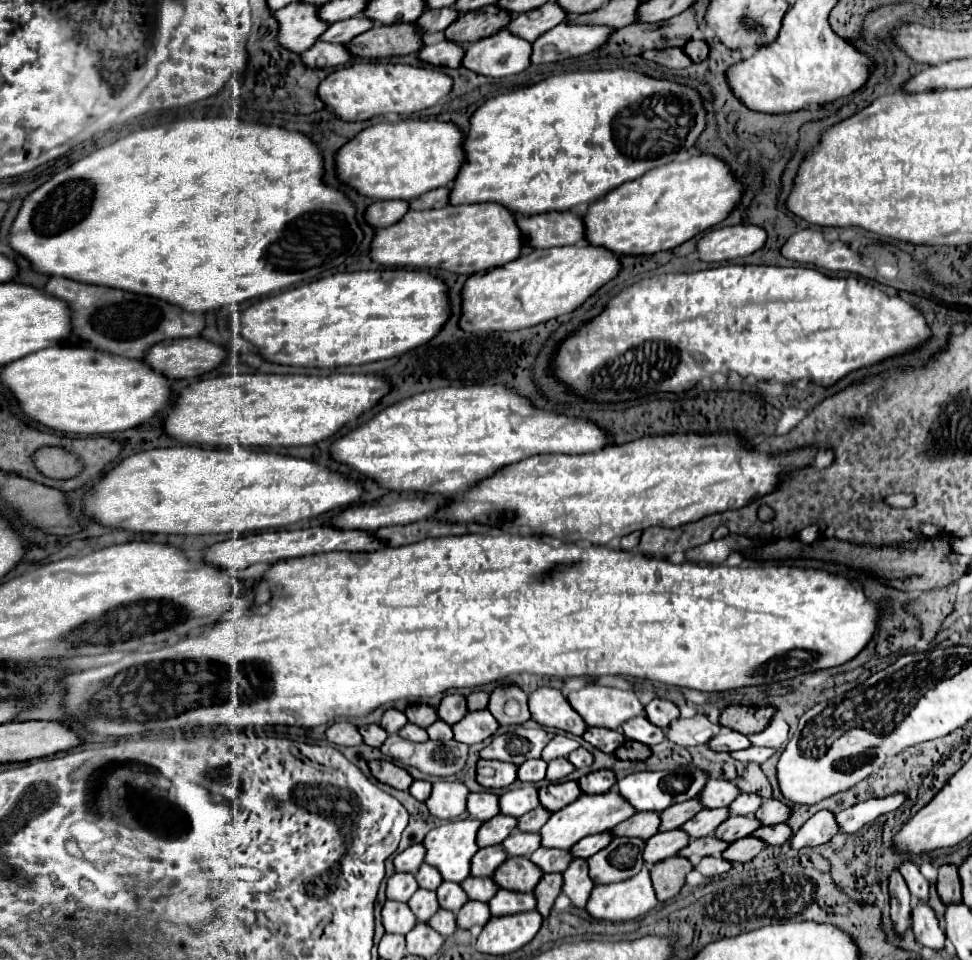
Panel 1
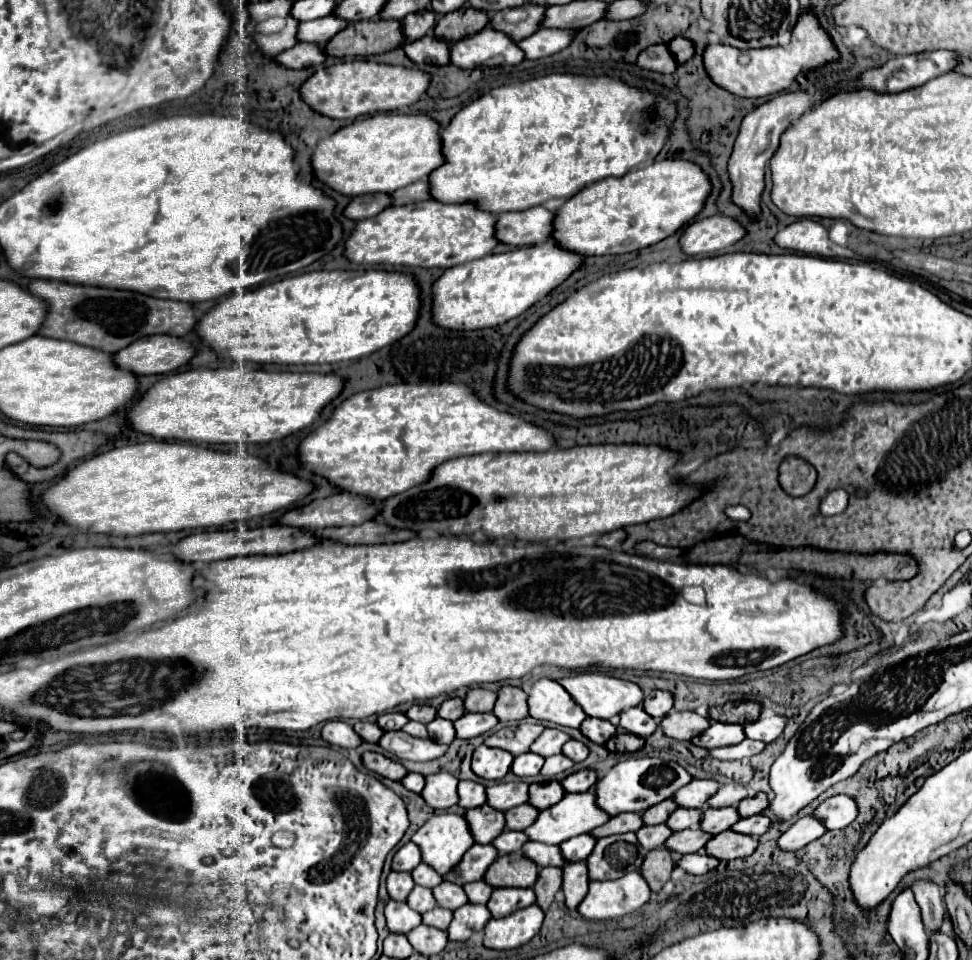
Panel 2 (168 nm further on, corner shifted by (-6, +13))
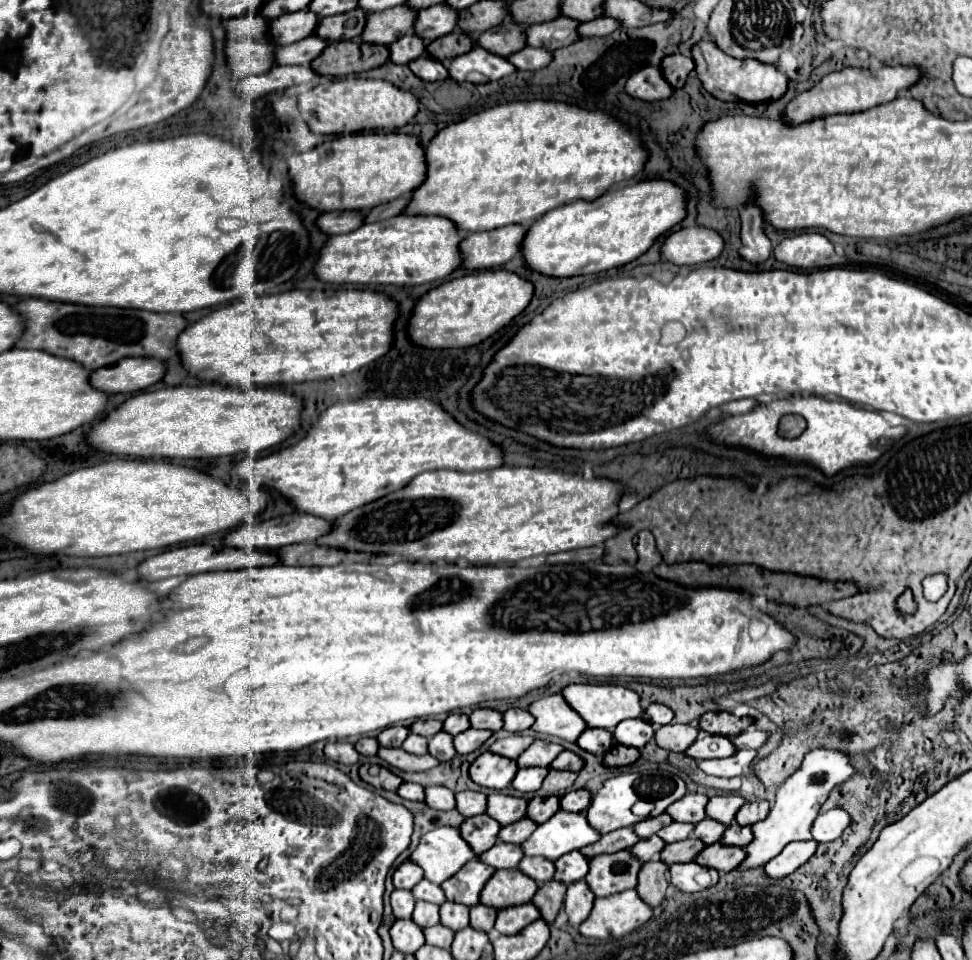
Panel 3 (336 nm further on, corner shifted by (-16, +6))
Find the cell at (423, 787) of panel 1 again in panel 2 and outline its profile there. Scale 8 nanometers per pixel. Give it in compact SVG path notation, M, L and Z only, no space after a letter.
M406 774L402 780L400 780L400 784L406 788L406 790L410 790L410 792L422 792L422 788L424 788L424 776L420 776L420 774Z

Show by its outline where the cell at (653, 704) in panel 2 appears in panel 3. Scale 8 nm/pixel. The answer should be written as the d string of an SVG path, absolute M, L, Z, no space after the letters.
M650 703L644 711L644 719L656 725L668 725L674 719L674 711L662 703Z

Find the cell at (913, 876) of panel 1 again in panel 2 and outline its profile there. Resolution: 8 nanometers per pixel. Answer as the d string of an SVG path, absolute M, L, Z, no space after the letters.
M918 880L918 882L914 882L912 892L922 910L922 920L924 920L926 932L940 930L942 922L944 922L944 912L946 912L942 890L934 882Z

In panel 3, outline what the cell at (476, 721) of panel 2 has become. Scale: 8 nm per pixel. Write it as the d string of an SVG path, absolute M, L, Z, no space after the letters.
M470 727L454 737L454 747L460 755L468 755L468 753L480 749L484 745L484 741L490 737L492 737L490 729L472 729Z

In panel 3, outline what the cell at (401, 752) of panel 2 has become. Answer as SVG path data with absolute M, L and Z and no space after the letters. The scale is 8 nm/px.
M380 747L378 757L382 757L392 767L398 767L402 771L428 771L428 769L432 769L432 767L436 767L440 763L430 753L412 755L412 753L404 751L402 747L398 747L398 749L396 747Z

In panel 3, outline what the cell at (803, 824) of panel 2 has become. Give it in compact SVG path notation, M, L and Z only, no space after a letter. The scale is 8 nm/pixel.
M810 839L810 841L792 841L774 859L768 861L764 871L770 877L784 877L784 875L796 871L800 865L804 865L816 853L816 847L818 847L818 843L814 839Z

